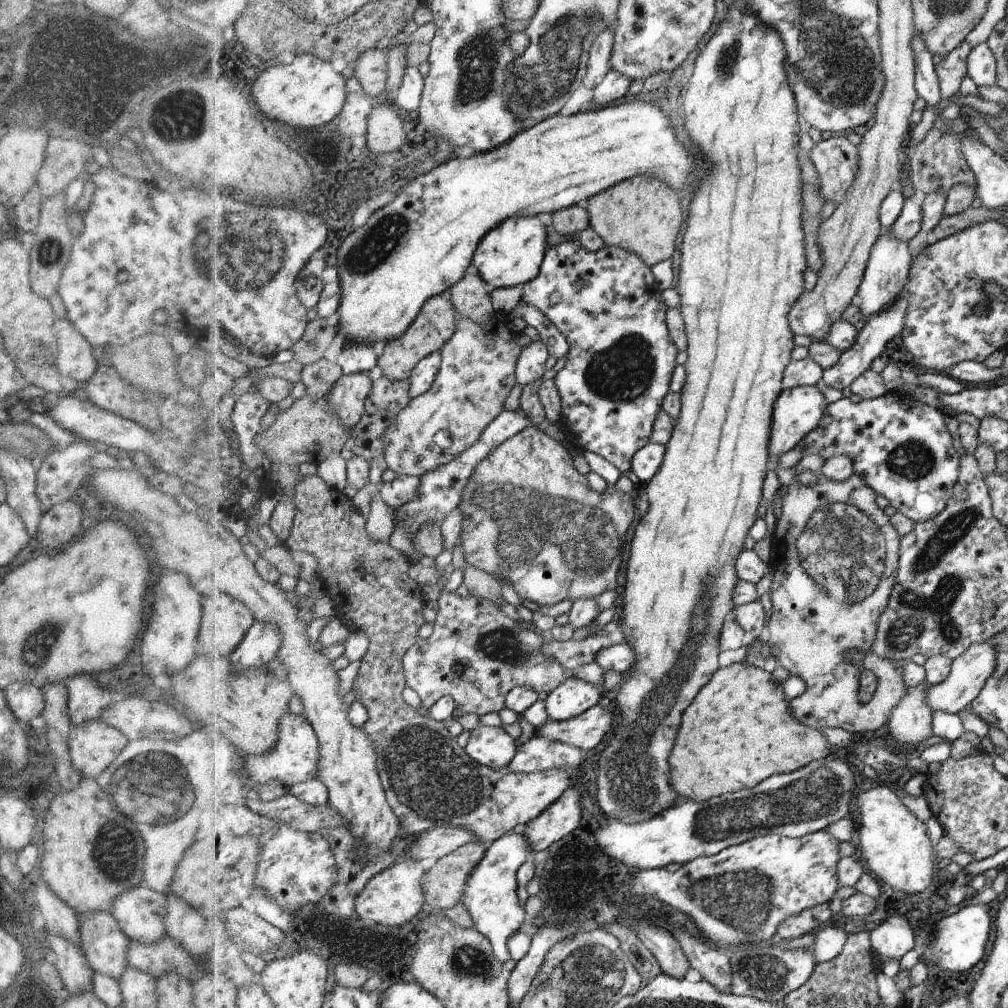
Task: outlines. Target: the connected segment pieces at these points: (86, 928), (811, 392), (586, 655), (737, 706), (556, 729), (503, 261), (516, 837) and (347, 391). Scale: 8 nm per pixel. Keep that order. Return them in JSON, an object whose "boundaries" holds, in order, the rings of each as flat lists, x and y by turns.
{"boundaries":[[[96,911,81,914,78,918,84,954,92,970,111,976,117,981,120,980,124,971,130,966,127,959,130,939,122,932,114,915]],[[799,386,782,392,773,408,773,424,769,444,772,460,778,460,784,452,796,447,810,431,813,431,821,422,826,408,828,408,828,403,824,396,813,386]],[[600,631,597,635,584,638,581,641,570,639,562,642,548,638,541,651,547,657,552,657,562,666,572,670,594,661,596,653,600,649,614,644,608,635]],[[746,662,732,663,727,667,719,668,708,684,702,687,700,694,696,696,693,703,690,704,688,710,685,711,684,717,681,719,680,730,678,731,678,742,674,752,669,756,669,764,672,766,672,785,677,789,680,796,686,796,694,801,702,802,720,795,726,795,742,789,751,789,761,783,762,780,768,779,769,776,780,773,791,773,799,768,805,767,814,761,826,759,830,754,833,754,835,749,828,744,828,740,818,732,818,729,802,724,792,713,789,707,789,698,787,698,782,689,780,681,773,680,773,676,765,671,761,665,757,663,750,664]],[[598,704,573,719,557,721,549,718,535,727,534,736,546,737,550,741,573,745,588,752,604,740,604,736,613,728,612,722,612,714]],[[536,215,512,217,501,222,481,240,473,256,474,268,480,278,492,289,505,289,529,283,540,274,542,256,545,256,544,232,546,228]],[[521,828,505,833,500,839,496,839,485,852,485,858,472,872,466,884,465,894,460,900,472,917,472,928,490,940,493,952,503,963,511,959,510,936,514,936,519,928,522,928,522,924,528,921,526,903,522,904,522,896,518,896,518,869,525,860,528,860,532,852,535,850,529,844]],[[368,373,344,375,339,384,325,398,333,411,350,431,366,414,366,402,374,388,374,380]]]}

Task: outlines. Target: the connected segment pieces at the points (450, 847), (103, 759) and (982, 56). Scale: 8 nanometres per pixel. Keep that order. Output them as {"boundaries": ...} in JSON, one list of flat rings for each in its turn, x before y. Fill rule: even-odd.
{"boundaries":[[[456,825,436,827,424,831,417,837,418,840,409,853,417,861,428,860,428,858,440,860,456,852,463,844,475,840,471,832]],[[102,718,72,727,69,755,73,767,82,779,96,781,122,752,128,741,129,738,120,730,110,726]],[[987,42,977,44,967,56,967,74,977,86,990,86,997,80,997,57]]]}

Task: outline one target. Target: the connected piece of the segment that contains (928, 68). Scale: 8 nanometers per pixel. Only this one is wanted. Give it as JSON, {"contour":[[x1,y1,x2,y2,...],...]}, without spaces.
{"contour":[[918,32,913,36,912,48,917,60,917,91,927,106,937,105,941,99,939,80,932,61,933,54,928,50,924,39]]}

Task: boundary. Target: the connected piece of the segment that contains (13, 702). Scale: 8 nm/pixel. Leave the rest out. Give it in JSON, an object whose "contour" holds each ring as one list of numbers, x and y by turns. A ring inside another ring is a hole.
{"contour":[[12,683,5,691,10,710,20,723,29,726,34,718,43,714,44,691,28,683]]}

